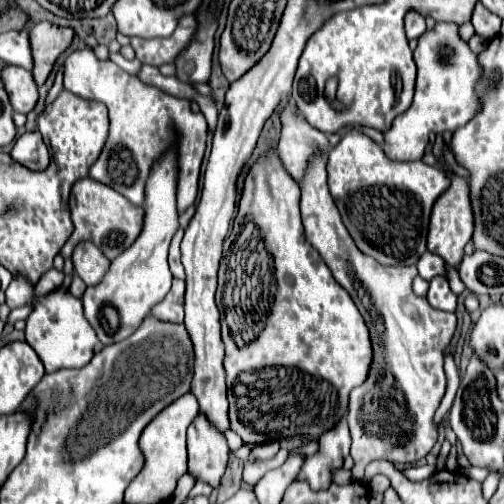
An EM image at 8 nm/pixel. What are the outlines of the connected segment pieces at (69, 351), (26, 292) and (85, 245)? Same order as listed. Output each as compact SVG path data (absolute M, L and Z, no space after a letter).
M59 287L53 293L41 297L35 303L33 313L27 317L27 327L25 327L25 339L27 343L37 351L41 357L45 371L53 373L63 367L83 367L91 357L103 349L101 341L97 339L95 331L91 329L89 321L83 315L83 305L81 299L73 297L67 289Z
M13 277L13 281L11 281L11 285L7 287L5 295L7 295L7 305L9 305L11 309L21 307L21 305L25 305L25 303L31 301L31 297L33 297L33 285L29 285L29 283L27 283L25 279L21 279L21 277Z
M91 241L77 243L71 259L75 265L75 273L83 279L85 285L99 283L103 279L103 273L107 273L109 259L103 257L103 253L99 253L99 249L91 245Z

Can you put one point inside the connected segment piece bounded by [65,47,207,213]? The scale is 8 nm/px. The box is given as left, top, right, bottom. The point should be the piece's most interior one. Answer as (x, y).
(141, 117)

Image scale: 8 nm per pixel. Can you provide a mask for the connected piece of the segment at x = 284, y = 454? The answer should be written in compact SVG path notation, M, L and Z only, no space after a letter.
M281 449L273 459L267 459L267 461L247 461L245 463L245 469L243 469L243 481L249 483L249 485L255 485L259 481L259 477L263 477L263 473L271 471L271 469L277 469L279 465L283 465L283 461L289 457L289 451L287 449Z

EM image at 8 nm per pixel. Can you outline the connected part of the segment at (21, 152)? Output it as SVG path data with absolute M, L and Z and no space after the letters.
M31 131L31 133L23 133L11 151L11 157L25 165L31 171L45 171L49 167L49 149L45 147L41 133L39 131Z

